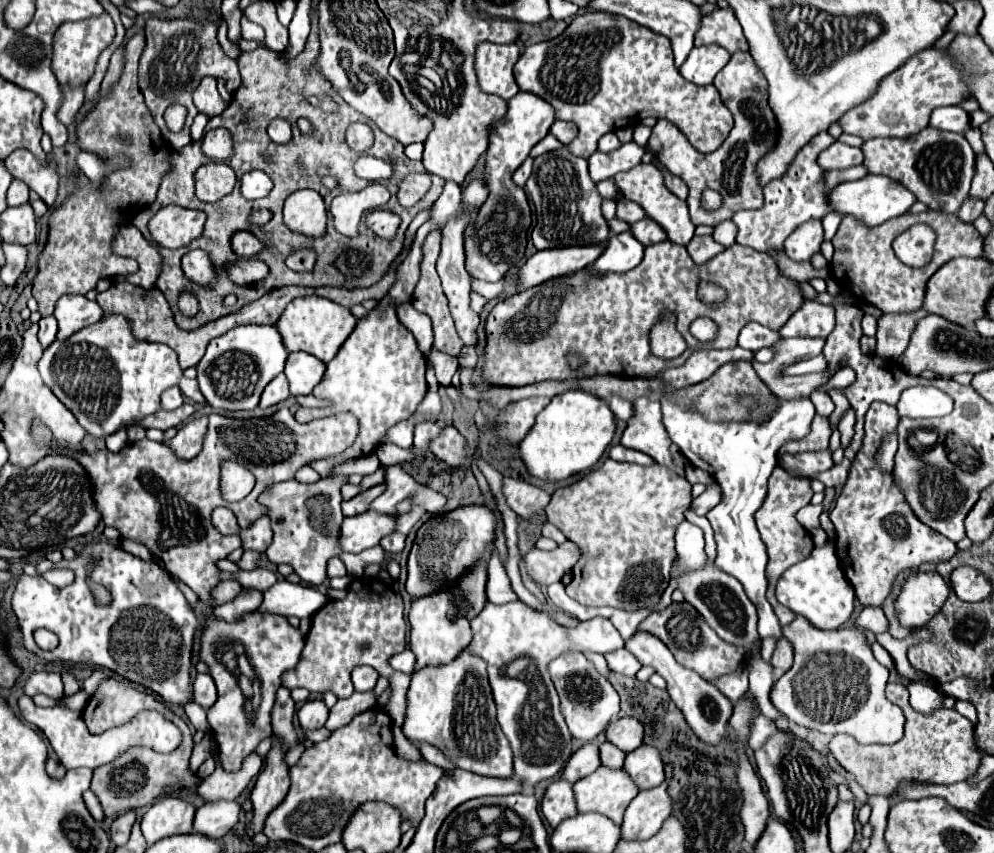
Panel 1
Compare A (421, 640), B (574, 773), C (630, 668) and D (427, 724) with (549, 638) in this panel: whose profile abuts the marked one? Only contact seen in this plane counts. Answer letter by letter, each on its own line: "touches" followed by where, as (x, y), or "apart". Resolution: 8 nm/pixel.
A: touches (469, 624)
B: touches (566, 763)
C: touches (614, 649)
D: touches (495, 706)

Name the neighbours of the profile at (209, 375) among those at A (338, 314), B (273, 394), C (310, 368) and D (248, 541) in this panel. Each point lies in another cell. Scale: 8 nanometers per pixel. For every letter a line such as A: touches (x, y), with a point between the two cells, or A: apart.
A: touches (281, 338)
B: touches (265, 388)
C: touches (284, 363)
D: apart

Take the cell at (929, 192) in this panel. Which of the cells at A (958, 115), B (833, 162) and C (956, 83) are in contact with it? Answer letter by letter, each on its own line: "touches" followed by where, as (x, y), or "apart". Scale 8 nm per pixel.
A: touches (945, 130)
B: touches (862, 155)
C: touches (897, 137)

